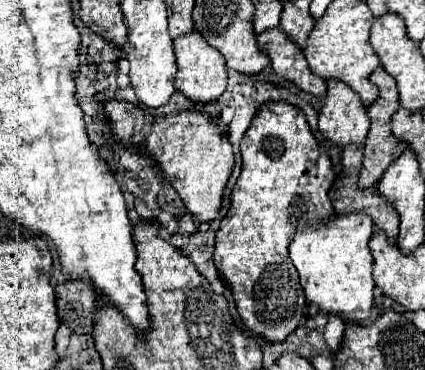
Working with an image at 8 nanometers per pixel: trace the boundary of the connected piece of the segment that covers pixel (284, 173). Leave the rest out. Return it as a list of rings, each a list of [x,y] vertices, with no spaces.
[[[269,101],[257,111],[241,141],[241,155],[243,155],[243,171],[231,191],[231,207],[217,231],[213,257],[215,257],[215,267],[219,269],[221,277],[233,291],[233,299],[245,327],[249,331],[259,333],[267,341],[275,343],[283,341],[289,333],[295,331],[297,325],[305,321],[307,315],[305,293],[299,285],[297,269],[289,259],[287,245],[293,237],[293,231],[305,225],[319,223],[333,215],[329,189],[335,179],[335,171],[327,151],[313,137],[305,113],[295,105],[283,101]]]

